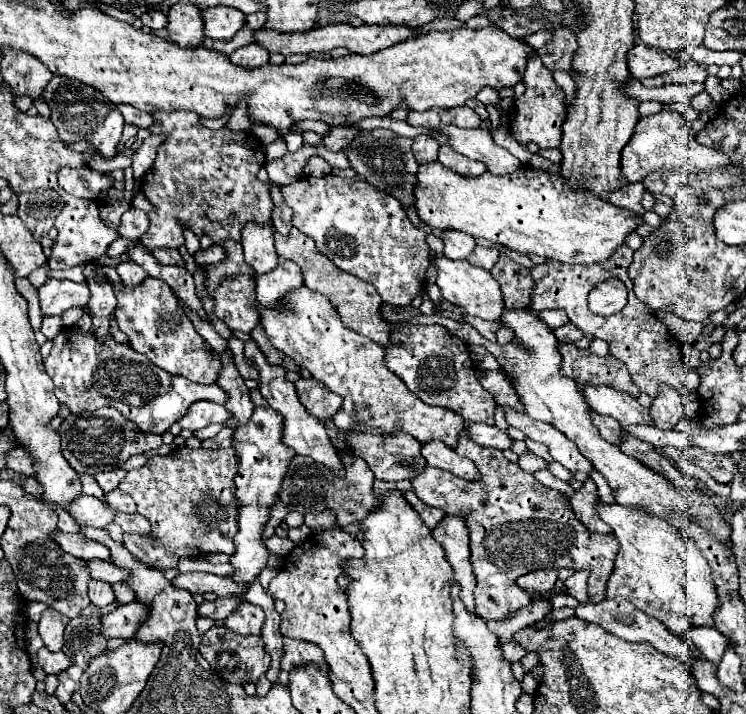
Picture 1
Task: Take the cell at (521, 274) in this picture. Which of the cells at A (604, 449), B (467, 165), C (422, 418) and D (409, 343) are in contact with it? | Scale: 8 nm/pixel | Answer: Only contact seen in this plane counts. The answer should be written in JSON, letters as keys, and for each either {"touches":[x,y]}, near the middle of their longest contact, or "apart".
{"A":{"touches":[516,308]},"B":"apart","C":"apart","D":"apart"}

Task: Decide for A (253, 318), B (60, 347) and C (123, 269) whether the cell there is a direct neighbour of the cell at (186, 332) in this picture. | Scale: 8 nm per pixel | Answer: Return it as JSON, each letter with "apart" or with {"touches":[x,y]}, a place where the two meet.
{"A":"apart","B":{"touches":[168,371]},"C":{"touches":[137,284]}}

